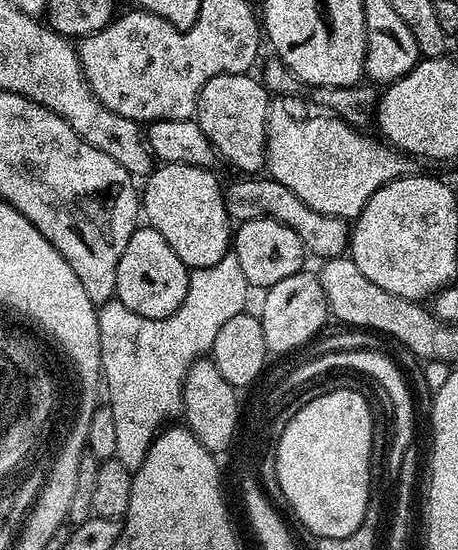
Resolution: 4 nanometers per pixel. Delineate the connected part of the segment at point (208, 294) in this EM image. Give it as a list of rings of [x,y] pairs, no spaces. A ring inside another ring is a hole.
[[[229,255],[218,259],[214,267],[189,272],[187,295],[182,307],[166,319],[137,315],[115,299],[99,306],[101,376],[117,430],[115,458],[129,472],[140,469],[153,439],[170,419],[168,417],[179,412],[189,367],[211,350],[219,328],[227,320],[245,312],[248,292],[250,286],[242,266],[235,255]]]

